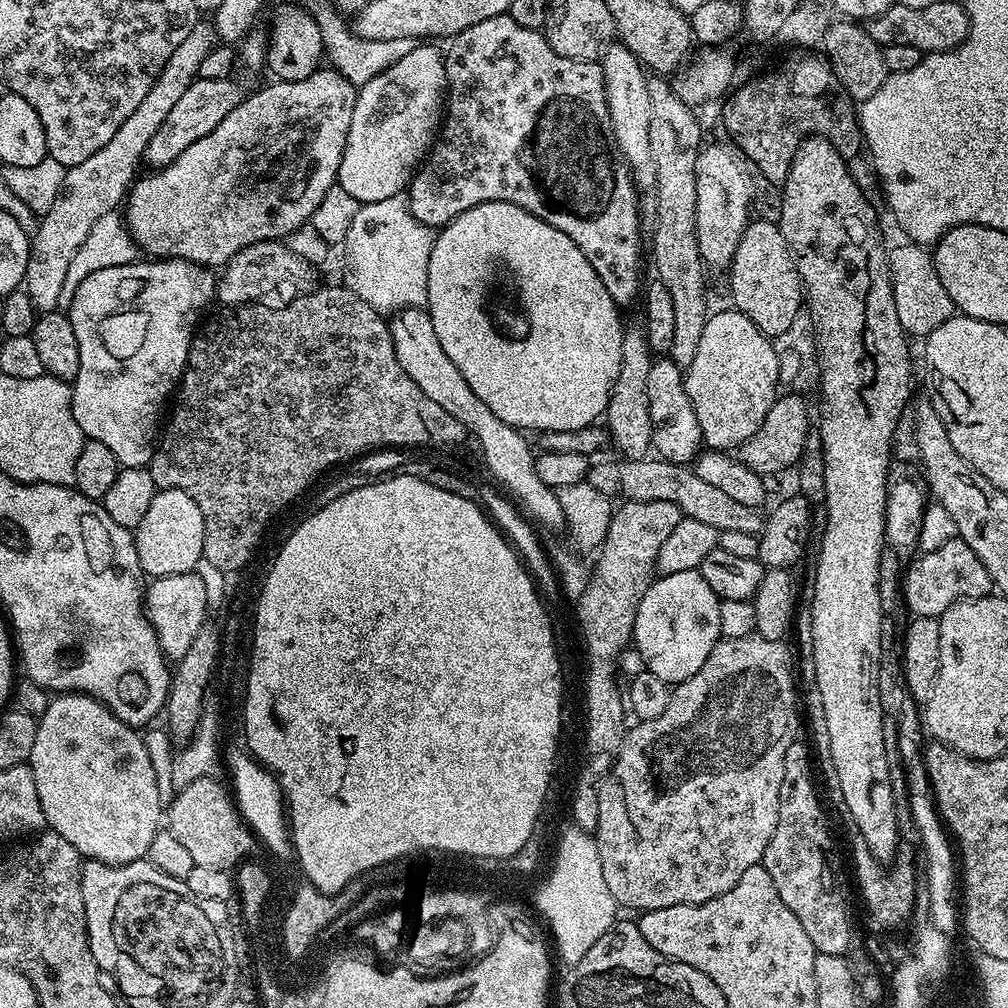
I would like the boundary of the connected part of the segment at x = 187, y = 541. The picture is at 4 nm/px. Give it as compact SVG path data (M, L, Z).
M177 488L159 489L154 502L150 502L150 507L146 509L142 522L134 529L134 539L138 550L138 562L142 566L145 577L155 578L191 572L197 567L196 563L201 563L204 554L202 510L198 510L198 502L194 502L194 498L190 498L190 494L186 494L182 490Z

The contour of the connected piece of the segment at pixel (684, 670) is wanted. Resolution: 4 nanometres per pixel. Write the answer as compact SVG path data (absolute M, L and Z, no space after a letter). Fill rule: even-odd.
M698 570L653 579L646 594L642 594L632 631L634 649L646 671L670 686L681 684L690 674L698 674L702 662L710 658L710 650L722 638L718 626L720 602Z

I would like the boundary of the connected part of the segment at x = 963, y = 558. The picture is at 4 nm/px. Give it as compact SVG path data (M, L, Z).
M954 539L938 546L938 550L917 555L912 565L908 564L903 573L903 595L907 611L912 616L939 617L954 602L972 600L975 596L987 596L993 591L992 579L978 562L978 554L966 546L962 539Z

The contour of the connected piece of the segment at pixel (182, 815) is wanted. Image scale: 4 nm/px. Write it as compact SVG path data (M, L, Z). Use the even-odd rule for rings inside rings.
M203 776L187 784L185 788L179 789L175 794L177 796L173 798L172 805L169 808L167 805L166 808L167 831L172 832L178 838L178 842L182 842L182 846L198 866L235 869L249 855L247 852L252 848L254 833L246 823L237 801L230 795L229 789L227 792L216 778Z

